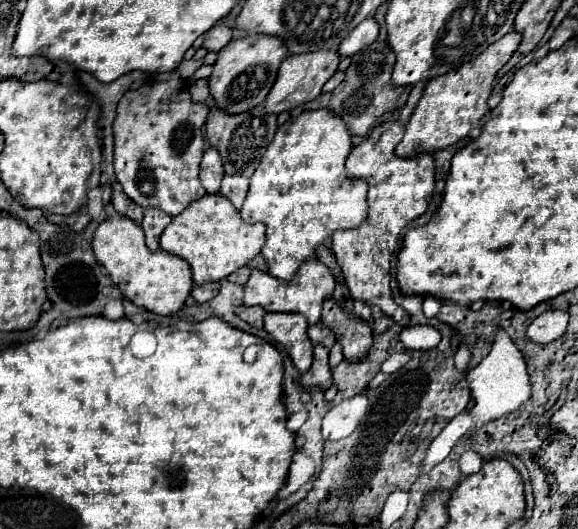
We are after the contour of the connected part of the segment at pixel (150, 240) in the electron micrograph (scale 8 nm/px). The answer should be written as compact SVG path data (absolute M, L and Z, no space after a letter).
M144 209L144 219L142 219L142 229L146 235L146 245L150 251L160 249L160 235L166 229L166 225L172 221L172 217L164 211L158 209Z

